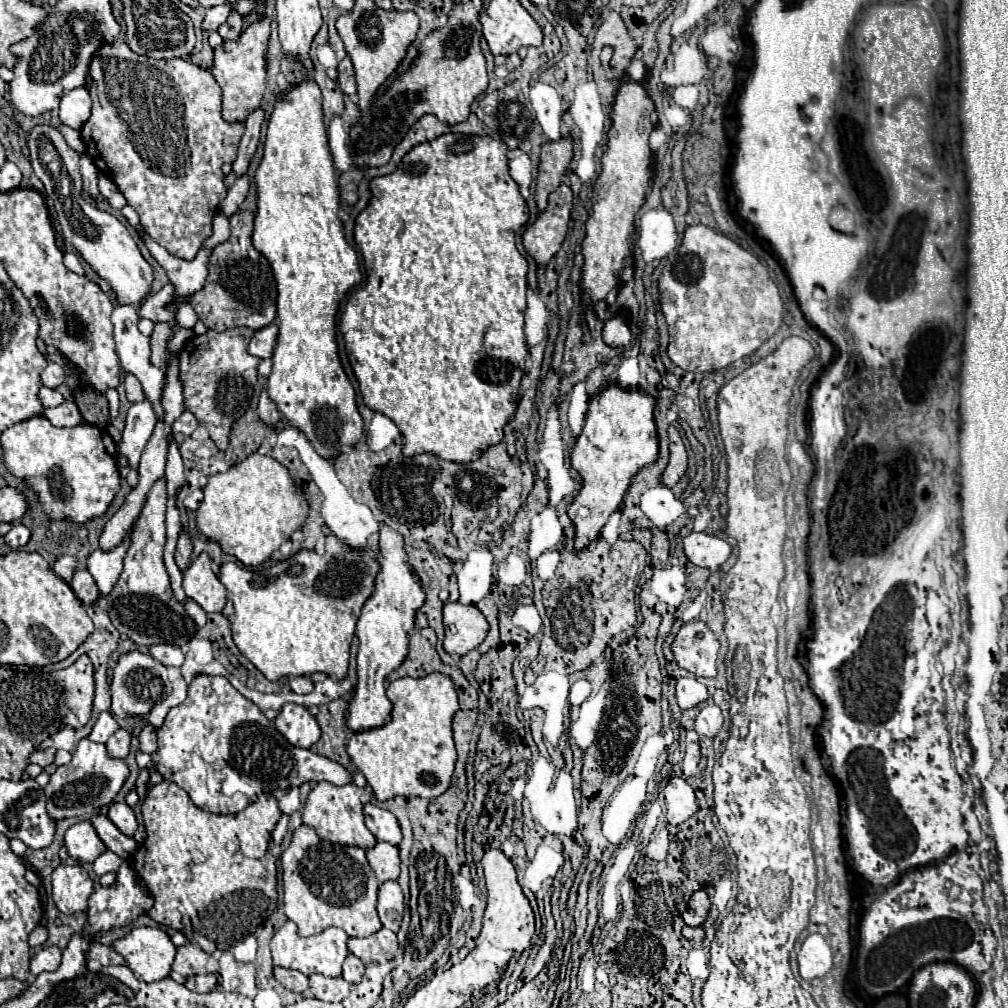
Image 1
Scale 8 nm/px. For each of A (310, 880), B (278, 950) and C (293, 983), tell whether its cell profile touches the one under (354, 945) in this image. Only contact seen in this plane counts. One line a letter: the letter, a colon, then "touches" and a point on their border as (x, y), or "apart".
A: touches (366, 936)
B: touches (347, 946)
C: apart

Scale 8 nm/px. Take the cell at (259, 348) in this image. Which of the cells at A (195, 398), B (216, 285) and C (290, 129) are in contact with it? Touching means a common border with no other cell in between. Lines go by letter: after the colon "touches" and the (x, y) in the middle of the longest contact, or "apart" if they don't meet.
A: touches (249, 352)
B: touches (265, 325)
C: touches (276, 338)

